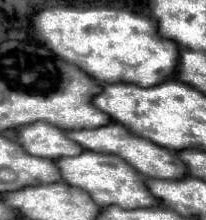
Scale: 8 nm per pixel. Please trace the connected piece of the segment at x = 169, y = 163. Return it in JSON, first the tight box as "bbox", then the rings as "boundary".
{"bbox":[67,122,187,180],"boundary":[[[113,122],[113,124],[101,126],[101,128],[91,128],[91,130],[71,130],[71,132],[67,132],[67,136],[71,140],[75,140],[77,144],[81,144],[85,150],[93,150],[93,152],[101,152],[101,154],[115,154],[115,156],[123,158],[125,162],[129,162],[135,170],[139,170],[147,178],[179,180],[179,178],[187,176],[187,168],[179,160],[177,152],[161,148],[161,146],[157,146],[151,140],[145,140],[141,136],[133,136],[123,124]]]}

